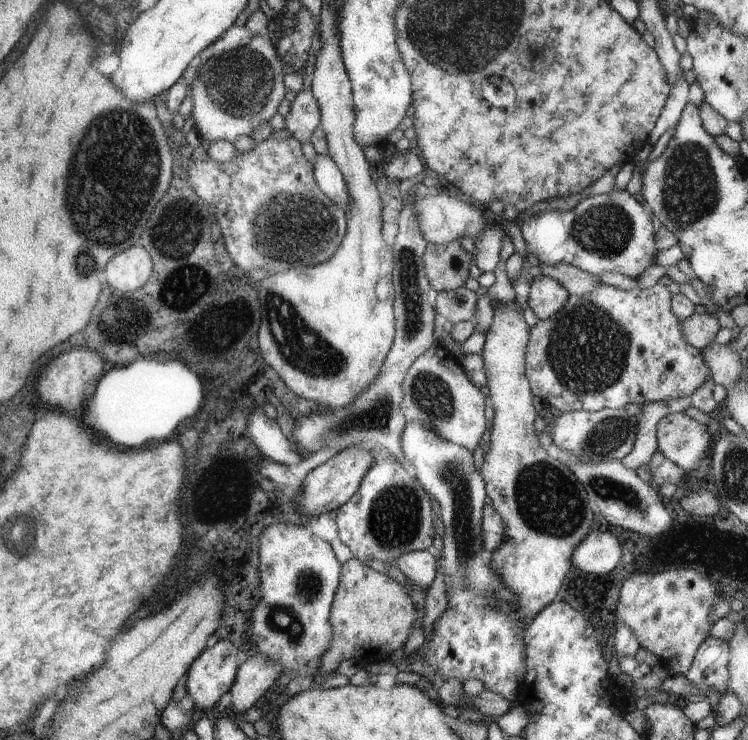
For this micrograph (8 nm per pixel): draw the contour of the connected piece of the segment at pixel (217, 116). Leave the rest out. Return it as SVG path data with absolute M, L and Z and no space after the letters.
M245 26L228 28L220 40L205 50L190 92L194 102L191 115L201 140L233 143L240 136L251 136L278 112L286 94L279 50L267 36L256 36Z

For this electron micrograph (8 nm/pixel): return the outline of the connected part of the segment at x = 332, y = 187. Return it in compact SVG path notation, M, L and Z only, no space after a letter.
M317 154L314 165L315 179L319 183L319 187L337 204L340 208L345 210L348 208L348 188L346 188L346 181L344 180L342 172L338 165L332 160L329 154L322 156Z

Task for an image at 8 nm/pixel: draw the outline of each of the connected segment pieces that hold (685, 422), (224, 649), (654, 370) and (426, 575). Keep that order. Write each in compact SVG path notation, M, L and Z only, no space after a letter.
M682 412L667 414L657 423L658 451L687 472L698 470L711 454L712 438L708 427Z
M224 640L203 650L186 676L190 706L210 710L216 706L222 694L231 690L238 678L236 654L238 646Z
M601 283L594 292L570 294L562 311L530 328L526 371L532 392L547 408L554 406L562 413L624 409L628 404L644 406L654 400L678 400L694 395L711 379L711 369L700 349L694 348L684 336L682 322L671 311L672 296L666 285L658 283L650 289L631 290Z
M418 550L402 554L394 560L394 564L414 584L428 588L436 578L436 558L427 550Z

